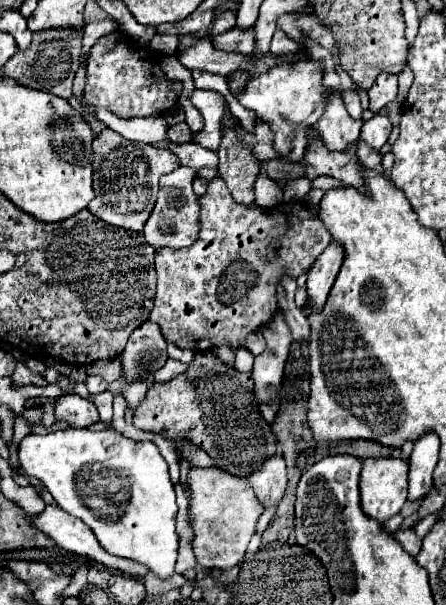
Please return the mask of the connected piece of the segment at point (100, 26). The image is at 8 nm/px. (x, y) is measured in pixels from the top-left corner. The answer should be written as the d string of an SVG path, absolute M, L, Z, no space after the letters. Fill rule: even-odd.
M102 19L102 21L92 21L86 25L86 35L84 35L84 43L82 43L82 57L90 51L90 47L96 43L98 37L102 37L104 33L112 33L116 31L116 21L114 19Z

